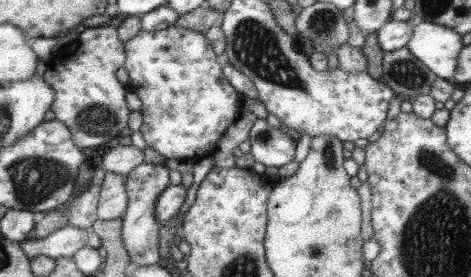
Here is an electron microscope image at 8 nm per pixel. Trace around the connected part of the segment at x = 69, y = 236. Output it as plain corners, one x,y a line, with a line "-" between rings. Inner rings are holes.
66,225
52,232
43,239
27,239
21,243
22,252
29,260
38,255
44,255
56,260
60,257
72,257
78,250
88,244
88,235
92,228
81,229

